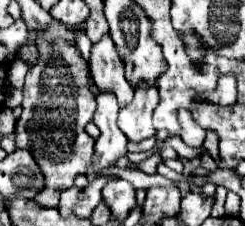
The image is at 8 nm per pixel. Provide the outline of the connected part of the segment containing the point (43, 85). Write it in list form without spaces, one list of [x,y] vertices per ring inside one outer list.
[[[60,43],[58,47],[40,47],[40,63],[32,67],[26,73],[26,85],[24,85],[24,101],[22,101],[22,117],[16,125],[16,145],[20,149],[32,151],[36,163],[40,163],[40,169],[46,177],[46,187],[36,195],[36,203],[44,207],[56,207],[60,201],[60,193],[74,185],[76,175],[86,173],[88,163],[92,163],[92,147],[94,139],[84,131],[86,123],[92,121],[92,115],[96,111],[96,99],[88,91],[88,65],[80,57],[78,47],[64,47]]]

